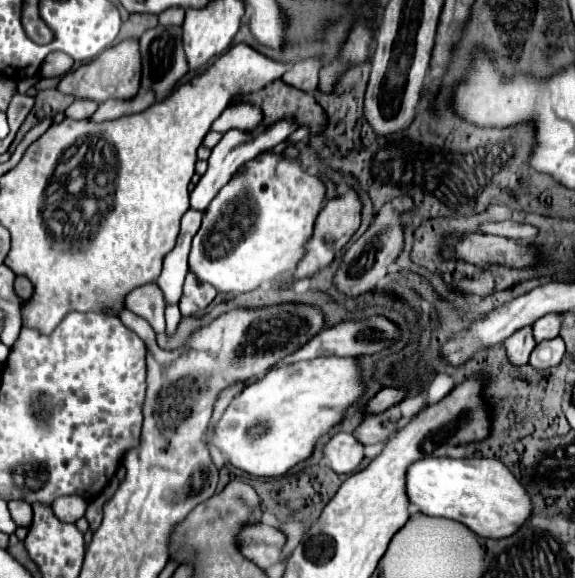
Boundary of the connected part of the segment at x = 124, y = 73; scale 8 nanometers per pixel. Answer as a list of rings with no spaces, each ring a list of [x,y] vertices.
[[[126,41],[112,49],[100,53],[94,61],[80,65],[78,69],[66,73],[60,83],[58,91],[74,95],[76,99],[92,99],[96,103],[104,103],[108,99],[134,99],[140,89],[140,51],[138,41]]]

